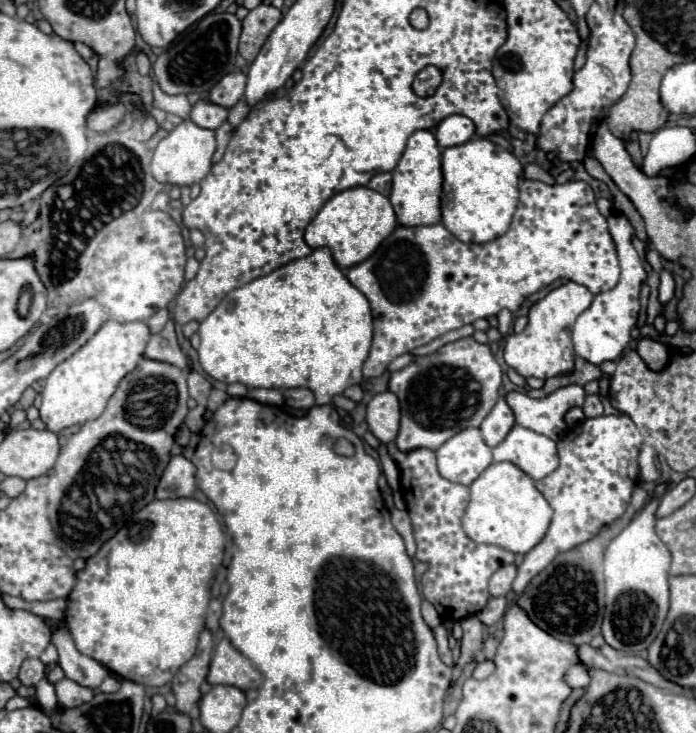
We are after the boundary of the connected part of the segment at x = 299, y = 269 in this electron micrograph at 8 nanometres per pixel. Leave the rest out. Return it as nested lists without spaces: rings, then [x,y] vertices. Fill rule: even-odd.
[[[320,247],[308,257],[294,259],[270,275],[234,289],[200,323],[198,335],[200,365],[212,379],[222,383],[242,383],[248,389],[306,387],[316,395],[316,405],[330,405],[334,395],[340,395],[346,387],[362,381],[362,365],[372,345],[372,313],[368,299],[346,279],[334,263],[332,253],[326,247]]]

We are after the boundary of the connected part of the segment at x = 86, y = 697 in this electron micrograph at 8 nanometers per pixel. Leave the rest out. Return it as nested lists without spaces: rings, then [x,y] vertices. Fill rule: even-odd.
[[[64,677],[62,681],[56,683],[56,695],[58,695],[58,705],[62,705],[62,707],[76,707],[76,705],[92,701],[94,689],[82,687],[76,681]]]

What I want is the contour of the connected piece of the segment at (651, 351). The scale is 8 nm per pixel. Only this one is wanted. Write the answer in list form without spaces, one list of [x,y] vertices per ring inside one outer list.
[[[642,337],[636,345],[636,353],[648,363],[648,367],[652,367],[654,371],[660,371],[660,367],[664,367],[664,363],[668,363],[668,347],[662,341],[650,339],[650,337]]]

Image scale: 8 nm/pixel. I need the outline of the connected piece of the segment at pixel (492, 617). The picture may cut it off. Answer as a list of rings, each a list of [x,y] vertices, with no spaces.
[[[492,597],[486,603],[486,607],[478,613],[478,619],[484,625],[496,625],[504,617],[504,611],[506,609],[508,609],[508,599],[506,597]]]

